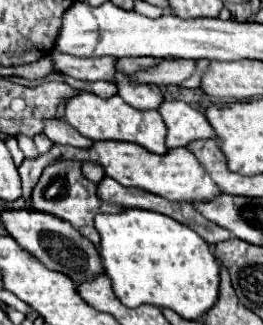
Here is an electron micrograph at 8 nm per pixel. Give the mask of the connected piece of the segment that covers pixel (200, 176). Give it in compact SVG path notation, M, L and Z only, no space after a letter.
M94 142L94 150L74 150L70 146L54 146L48 154L38 156L36 160L24 160L24 164L18 168L20 172L20 180L22 180L22 196L26 202L30 202L32 196L32 188L36 186L40 172L44 170L46 164L50 162L58 162L58 160L68 160L74 158L78 162L100 162L106 170L106 176L114 178L116 182L120 182L122 186L134 186L140 190L146 190L150 194L162 196L166 200L172 202L208 202L216 196L220 196L220 188L212 182L212 178L206 174L206 170L202 170L202 164L196 160L196 156L186 150L186 148L178 148L178 150L170 150L164 156L154 156L152 152L144 150L138 144L126 144L126 142Z

